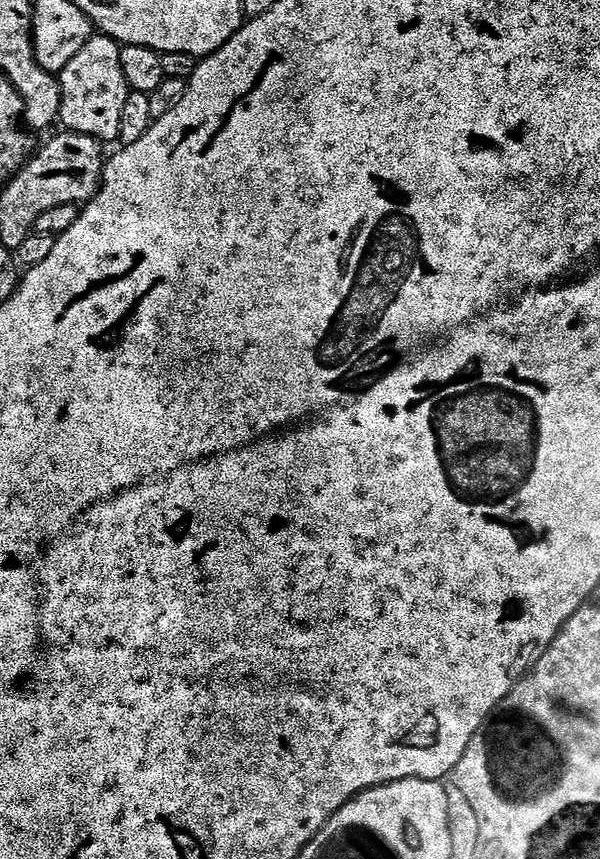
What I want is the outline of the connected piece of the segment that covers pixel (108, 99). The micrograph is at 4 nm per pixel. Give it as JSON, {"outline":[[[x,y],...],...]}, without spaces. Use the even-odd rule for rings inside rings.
{"outline":[[[94,34],[66,62],[58,74],[60,82],[60,110],[58,119],[65,124],[67,131],[81,136],[92,136],[97,142],[115,141],[119,134],[122,108],[126,104],[129,86],[126,74],[122,74],[121,45],[110,36]]]}

